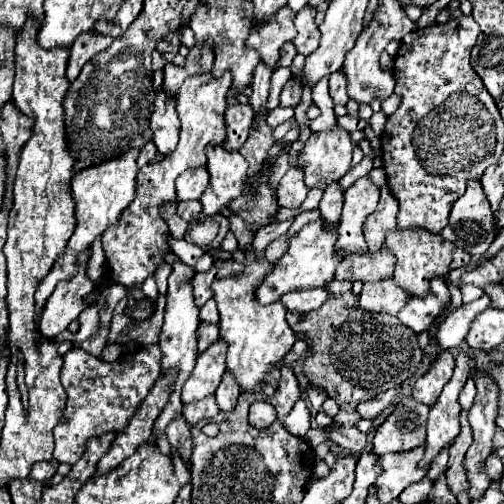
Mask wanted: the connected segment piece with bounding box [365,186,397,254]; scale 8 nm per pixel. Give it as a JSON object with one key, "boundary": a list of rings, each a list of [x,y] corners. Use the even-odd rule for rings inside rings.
{"boundary":[[[387,186],[381,188],[381,200],[377,210],[365,220],[365,238],[369,244],[369,252],[375,254],[381,250],[387,232],[397,228],[397,202]]]}

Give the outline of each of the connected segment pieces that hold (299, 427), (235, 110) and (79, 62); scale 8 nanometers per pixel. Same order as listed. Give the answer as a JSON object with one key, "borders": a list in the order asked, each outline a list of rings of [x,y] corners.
{"borders":[[[[297,400],[291,414],[283,420],[285,422],[285,428],[289,428],[291,434],[297,434],[299,438],[303,438],[309,430],[309,408],[303,400]]],[[[231,104],[227,108],[227,112],[225,112],[227,140],[223,142],[223,146],[229,152],[241,150],[241,146],[245,144],[245,140],[249,136],[251,122],[253,122],[253,110],[249,104]]],[[[85,34],[85,38],[77,38],[77,42],[73,42],[71,50],[69,50],[69,66],[67,66],[67,80],[73,82],[81,68],[101,50],[105,50],[109,44],[113,42],[113,38],[105,38],[105,36],[95,36],[95,34]]]]}

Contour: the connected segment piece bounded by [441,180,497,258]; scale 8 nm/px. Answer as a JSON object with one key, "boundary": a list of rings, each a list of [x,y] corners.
{"boundary":[[[469,180],[465,194],[453,204],[449,224],[443,228],[441,236],[461,246],[473,258],[479,258],[489,248],[495,234],[489,218],[489,200],[481,190],[481,182]]]}

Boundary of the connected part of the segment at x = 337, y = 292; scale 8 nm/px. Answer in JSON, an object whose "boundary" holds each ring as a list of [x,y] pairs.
{"boundary":[[[331,280],[325,290],[329,292],[329,296],[341,296],[343,292],[349,292],[351,290],[351,282],[337,282],[337,280]]]}

